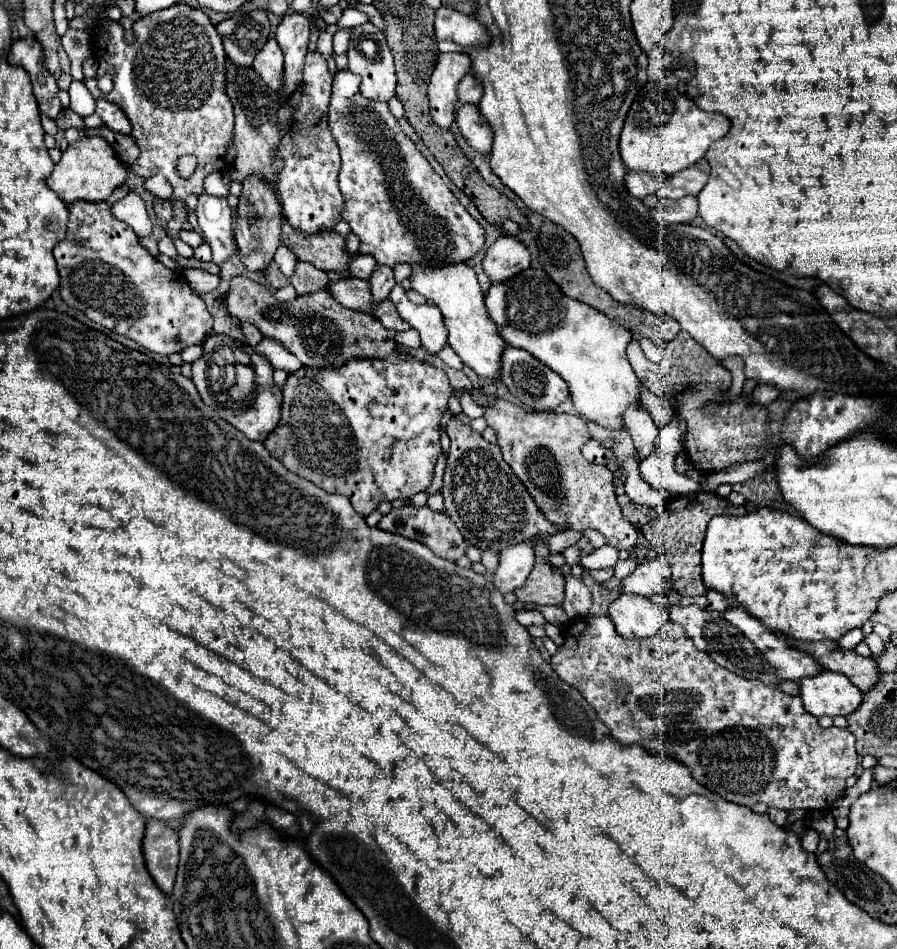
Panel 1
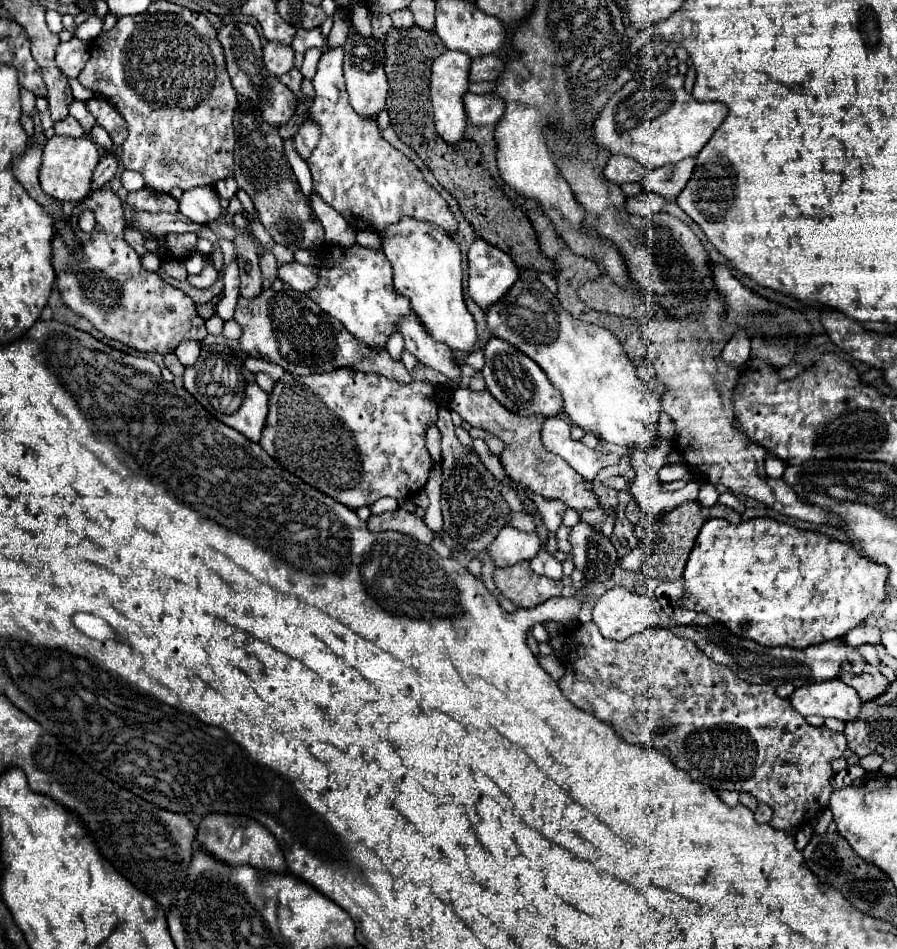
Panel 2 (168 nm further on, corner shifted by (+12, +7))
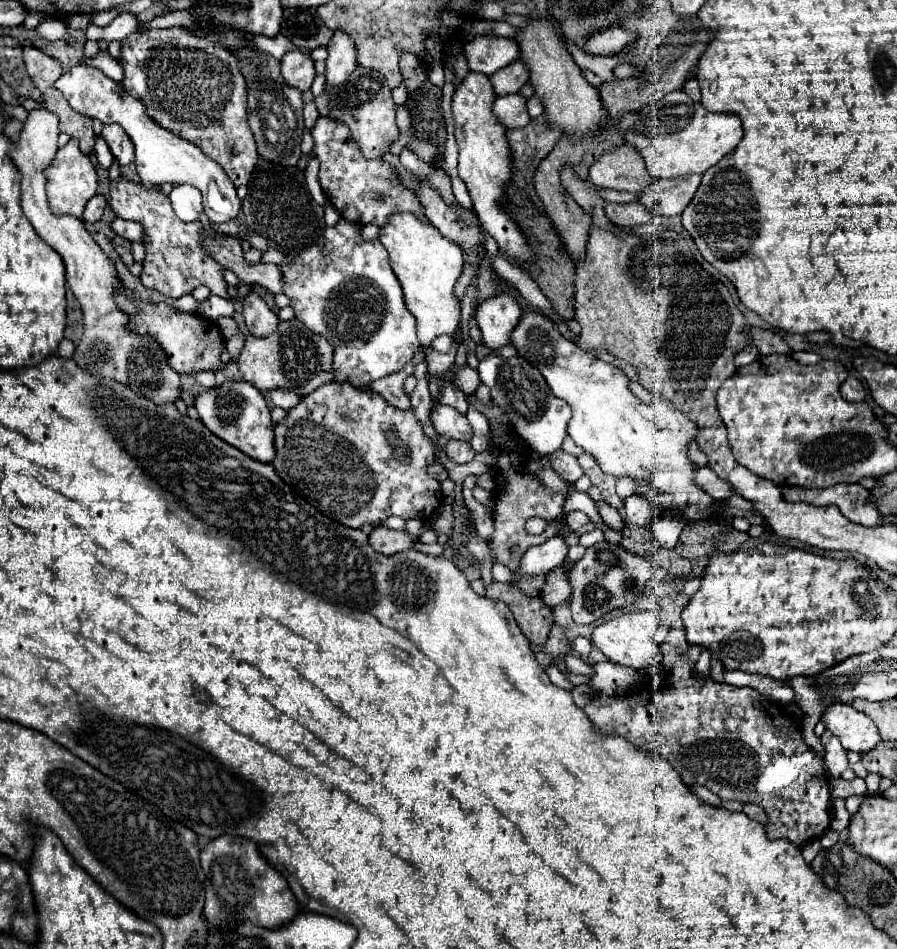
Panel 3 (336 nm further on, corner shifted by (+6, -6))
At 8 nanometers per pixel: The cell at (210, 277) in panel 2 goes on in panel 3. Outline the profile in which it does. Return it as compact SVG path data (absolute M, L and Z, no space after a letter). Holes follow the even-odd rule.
M115 159L108 170L109 179L112 180L112 192L110 192L110 206L116 212L118 218L124 220L134 220L144 226L146 232L146 258L144 258L144 272L140 274L142 284L148 288L156 288L166 296L180 298L184 294L190 294L196 286L204 284L210 288L212 294L228 298L226 292L226 280L222 276L222 266L210 258L202 248L200 248L200 232L202 224L192 222L184 224L178 220L174 214L168 196L160 194L158 190L152 192L142 192L142 186L136 182L130 182L126 178L120 178L120 170Z

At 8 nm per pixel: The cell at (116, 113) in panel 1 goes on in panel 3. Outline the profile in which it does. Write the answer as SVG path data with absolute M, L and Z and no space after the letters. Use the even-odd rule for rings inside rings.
M104 124L100 136L106 140L106 144L110 146L110 152L120 162L120 166L134 162L134 144L118 124Z

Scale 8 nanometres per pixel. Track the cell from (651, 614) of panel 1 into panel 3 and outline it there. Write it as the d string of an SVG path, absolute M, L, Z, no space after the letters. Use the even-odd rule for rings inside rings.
M630 612L630 614L622 614L618 618L612 618L608 622L598 624L594 628L592 642L604 652L604 656L608 660L638 670L638 668L662 662L662 650L652 638L652 634L658 626L660 626L660 620L654 612Z

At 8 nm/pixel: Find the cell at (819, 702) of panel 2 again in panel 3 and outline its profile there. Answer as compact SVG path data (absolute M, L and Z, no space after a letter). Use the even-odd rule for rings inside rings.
M852 704L828 706L822 712L820 722L842 742L846 750L866 752L866 750L872 750L880 740L880 734L874 722L866 714L854 710Z

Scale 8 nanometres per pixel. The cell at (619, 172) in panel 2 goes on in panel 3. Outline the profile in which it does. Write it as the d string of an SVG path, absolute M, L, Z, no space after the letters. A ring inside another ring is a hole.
M622 144L620 148L604 154L590 166L590 180L598 188L626 190L640 194L654 182L646 170L646 162L638 156L632 146Z

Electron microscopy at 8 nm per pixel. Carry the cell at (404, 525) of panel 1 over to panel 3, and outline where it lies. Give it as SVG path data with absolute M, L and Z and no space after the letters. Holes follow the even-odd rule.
M376 526L370 532L370 546L380 552L380 554L394 554L394 552L402 552L402 550L410 550L414 548L414 536L410 536L406 530L388 530L382 526Z

